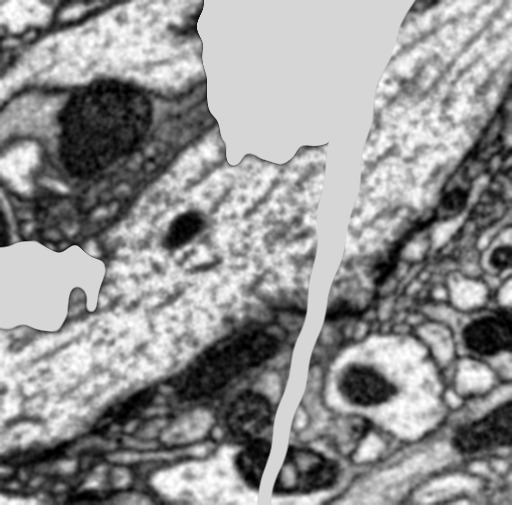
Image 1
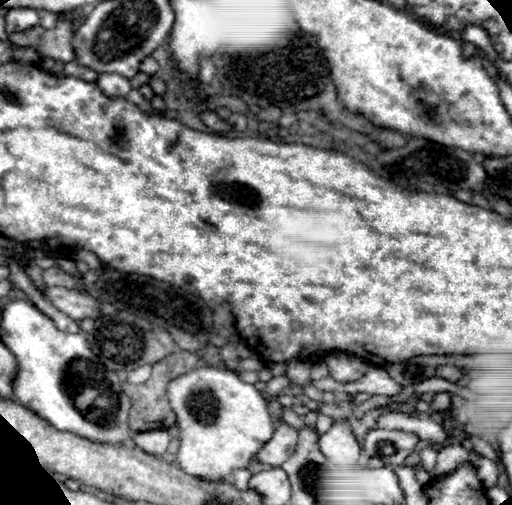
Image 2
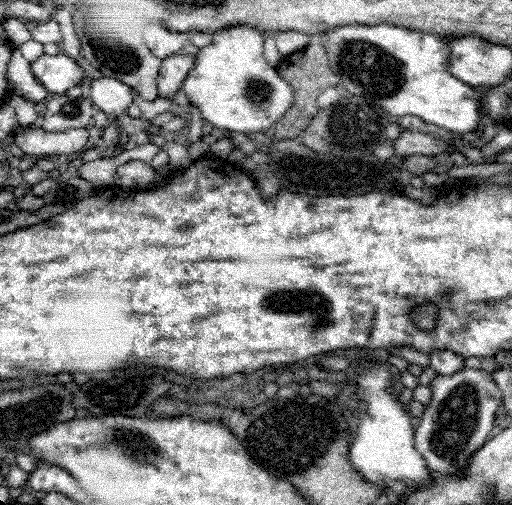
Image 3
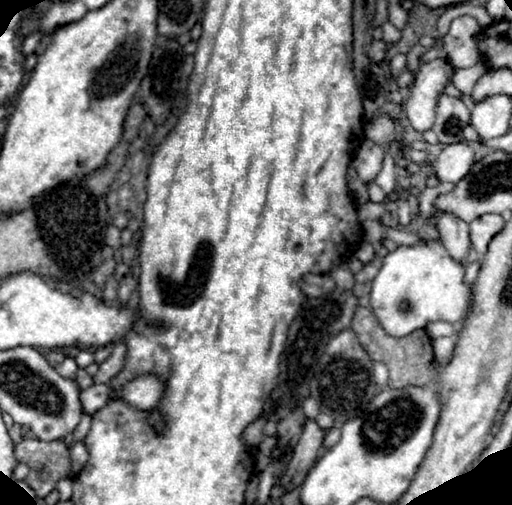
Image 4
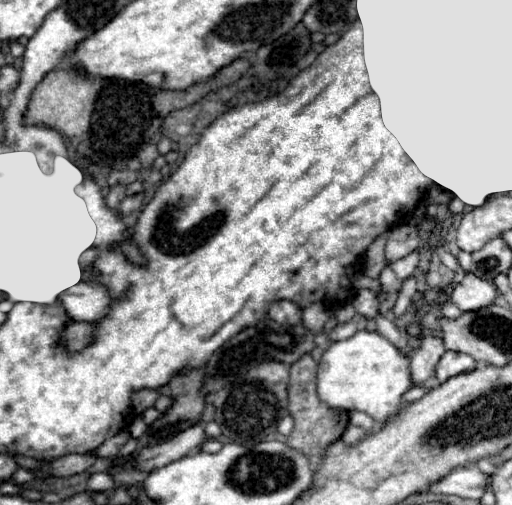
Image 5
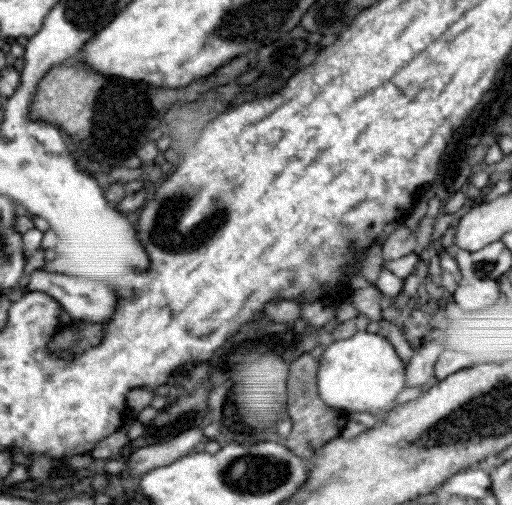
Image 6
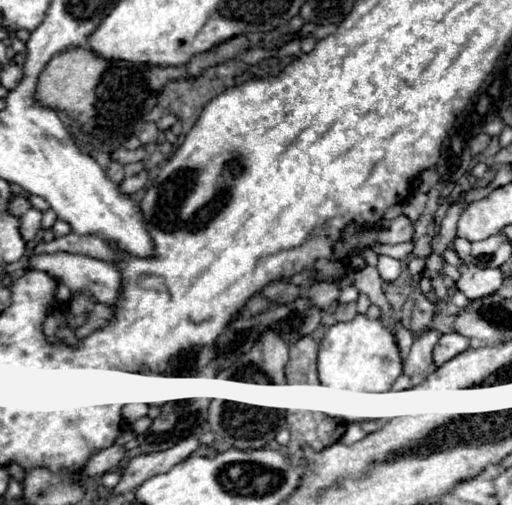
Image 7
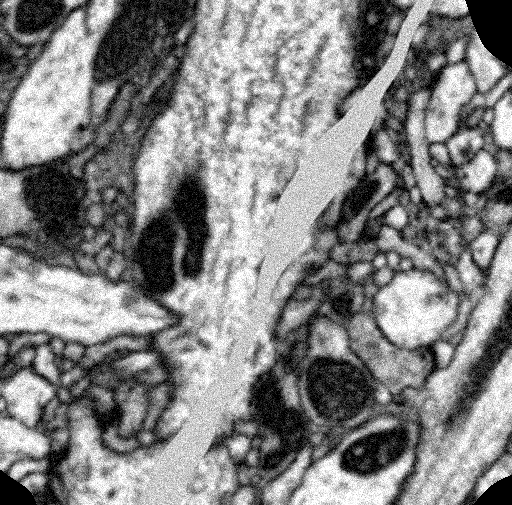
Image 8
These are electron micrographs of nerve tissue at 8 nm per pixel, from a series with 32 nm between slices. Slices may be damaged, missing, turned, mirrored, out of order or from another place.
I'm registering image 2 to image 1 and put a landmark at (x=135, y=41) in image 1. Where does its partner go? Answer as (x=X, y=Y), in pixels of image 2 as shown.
(x=365, y=43)

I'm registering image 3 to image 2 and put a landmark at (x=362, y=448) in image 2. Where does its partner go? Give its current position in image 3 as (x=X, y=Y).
(x=91, y=104)

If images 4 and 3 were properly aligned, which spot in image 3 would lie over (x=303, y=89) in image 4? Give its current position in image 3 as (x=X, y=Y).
(x=86, y=259)

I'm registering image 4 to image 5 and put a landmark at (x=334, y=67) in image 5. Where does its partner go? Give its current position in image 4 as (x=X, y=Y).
(x=212, y=56)

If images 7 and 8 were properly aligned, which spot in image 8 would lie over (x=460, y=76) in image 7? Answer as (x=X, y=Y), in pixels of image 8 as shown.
(x=338, y=6)

